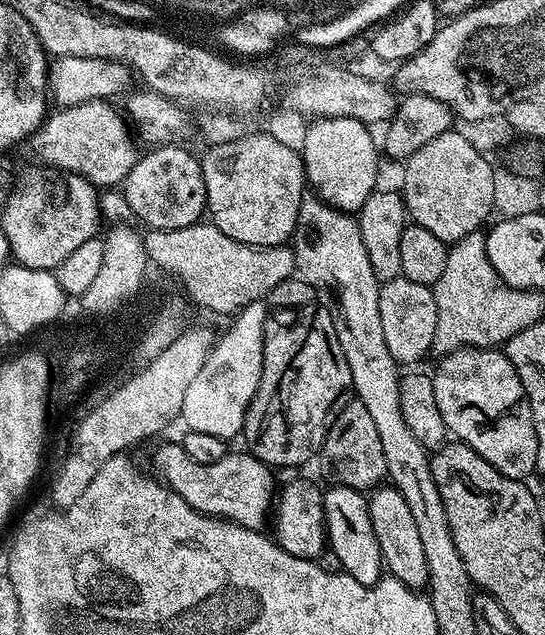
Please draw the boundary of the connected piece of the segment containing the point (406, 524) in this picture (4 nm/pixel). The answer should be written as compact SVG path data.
M390 484L380 485L370 491L367 498L369 520L373 520L373 536L377 536L377 544L383 553L383 564L386 573L392 578L401 580L411 590L426 587L429 576L429 564L425 564L425 551L421 545L421 535L417 532L417 524L409 513L409 504L405 504L405 496Z

